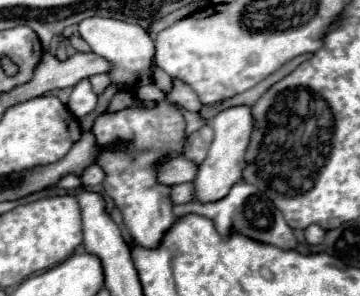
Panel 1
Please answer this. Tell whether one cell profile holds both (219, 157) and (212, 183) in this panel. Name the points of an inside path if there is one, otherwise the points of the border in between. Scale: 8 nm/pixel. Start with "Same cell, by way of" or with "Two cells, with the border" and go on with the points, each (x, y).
Same cell, by way of (223, 170)

